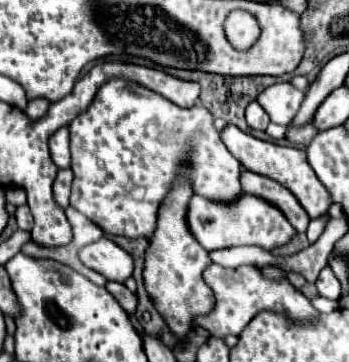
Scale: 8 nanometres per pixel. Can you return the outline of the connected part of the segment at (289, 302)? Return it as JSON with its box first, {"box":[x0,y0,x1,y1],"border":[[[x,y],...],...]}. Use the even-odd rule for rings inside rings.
{"box":[195,264,319,338],"border":[[[211,264],[209,268],[205,268],[203,280],[213,290],[215,306],[209,314],[195,316],[195,324],[203,326],[205,330],[209,330],[213,336],[219,336],[219,338],[223,338],[227,334],[239,336],[243,332],[243,328],[249,324],[249,320],[255,314],[259,314],[261,310],[287,312],[287,316],[297,318],[297,320],[313,320],[319,314],[311,306],[309,298],[305,298],[297,288],[293,288],[289,280],[285,280],[285,278],[271,280],[257,266],[239,266],[233,270],[227,270],[217,264]]]}

